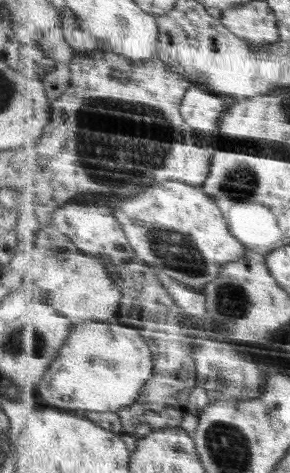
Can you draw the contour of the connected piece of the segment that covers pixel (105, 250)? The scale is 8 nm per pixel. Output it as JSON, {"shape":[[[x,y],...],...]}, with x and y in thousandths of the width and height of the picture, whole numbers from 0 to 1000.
{"shape":[[[283,427],[276,431],[228,429],[190,446],[183,474],[203,482],[207,490],[241,499],[269,524],[321,543],[366,545],[386,550],[393,558],[476,550],[472,526],[448,516],[431,476],[407,465],[397,446],[379,444],[379,436],[345,436],[345,431],[283,436]]]}

